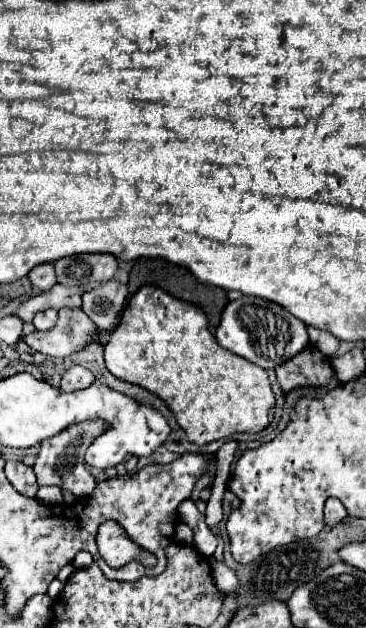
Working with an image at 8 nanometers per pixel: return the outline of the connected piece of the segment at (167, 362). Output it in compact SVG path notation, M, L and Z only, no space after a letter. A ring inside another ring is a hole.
M142 286L132 296L130 304L126 306L126 314L122 312L118 326L114 328L108 344L104 346L104 360L106 368L118 380L142 386L162 398L192 444L210 444L238 432L256 434L264 430L274 418L276 398L270 388L266 370L250 364L242 356L224 350L210 334L208 320L198 306L172 298L156 286Z

